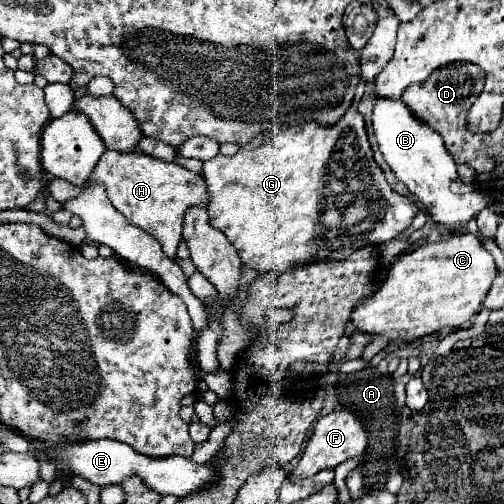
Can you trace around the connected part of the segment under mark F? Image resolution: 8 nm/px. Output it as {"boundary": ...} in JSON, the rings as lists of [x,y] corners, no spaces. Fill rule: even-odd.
{"boundary":[[[339,410],[339,412],[327,414],[315,424],[315,430],[309,438],[309,444],[307,444],[299,464],[289,472],[289,478],[293,478],[293,482],[295,482],[301,478],[309,478],[309,476],[325,470],[325,468],[335,468],[341,462],[345,462],[347,458],[363,454],[365,446],[367,446],[367,430],[353,412]]]}

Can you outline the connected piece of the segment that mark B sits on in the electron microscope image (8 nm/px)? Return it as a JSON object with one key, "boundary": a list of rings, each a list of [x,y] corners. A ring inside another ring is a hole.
{"boundary":[[[377,98],[373,110],[373,128],[377,144],[385,156],[385,162],[391,166],[395,176],[409,188],[411,194],[427,208],[427,214],[437,224],[441,234],[457,234],[467,222],[487,206],[487,194],[477,190],[477,186],[467,186],[457,174],[457,164],[447,152],[443,138],[431,130],[427,124],[421,124],[401,100]]]}

